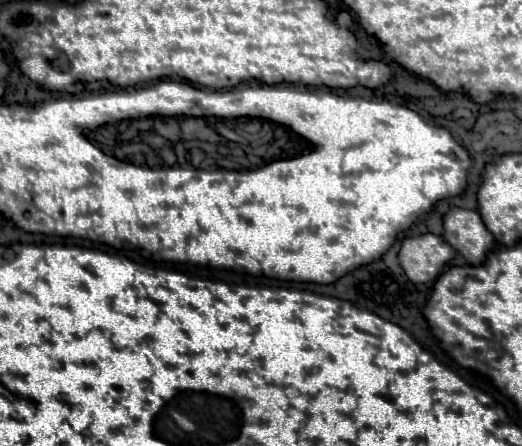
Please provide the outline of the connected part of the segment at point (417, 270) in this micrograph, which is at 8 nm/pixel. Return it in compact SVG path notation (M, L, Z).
M427 232L421 236L407 236L401 244L397 258L407 278L413 284L421 284L433 282L443 264L451 260L453 254L455 250L451 250L441 236Z

